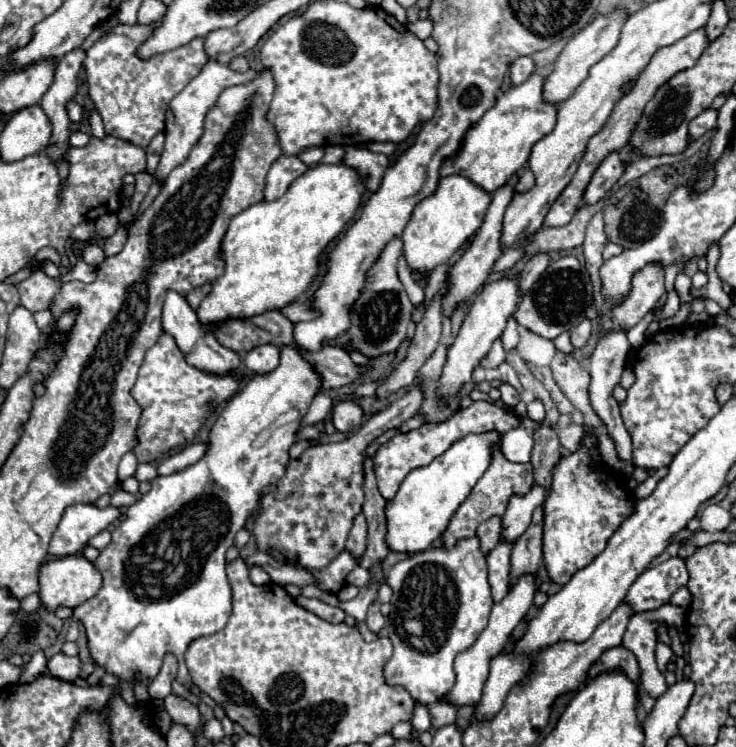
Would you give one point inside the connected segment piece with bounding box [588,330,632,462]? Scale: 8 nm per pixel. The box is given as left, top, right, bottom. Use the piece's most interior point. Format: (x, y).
(607, 361)

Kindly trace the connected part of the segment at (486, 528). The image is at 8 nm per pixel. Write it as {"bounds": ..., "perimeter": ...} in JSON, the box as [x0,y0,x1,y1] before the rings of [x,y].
{"bounds":[476,516,502,554],"perimeter":[[[492,516],[478,526],[476,534],[480,538],[480,548],[484,550],[484,554],[488,554],[496,546],[496,542],[500,540],[500,536],[498,536],[500,530],[502,530],[502,518],[500,516]]]}

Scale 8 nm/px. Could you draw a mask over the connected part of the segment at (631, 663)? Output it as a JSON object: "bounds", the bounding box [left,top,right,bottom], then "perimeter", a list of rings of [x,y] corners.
{"bounds":[588,646,640,682],"perimeter":[[[618,646],[618,648],[612,648],[612,650],[606,650],[600,660],[590,668],[588,676],[596,676],[604,670],[614,670],[614,668],[620,668],[628,674],[628,678],[632,678],[634,682],[640,682],[640,668],[638,668],[638,662],[636,662],[636,656],[626,650],[624,646]]]}

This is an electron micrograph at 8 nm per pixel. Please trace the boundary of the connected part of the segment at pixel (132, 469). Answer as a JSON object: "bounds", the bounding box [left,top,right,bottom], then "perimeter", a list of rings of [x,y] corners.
{"bounds":[118,452,138,482],"perimeter":[[[132,452],[124,454],[124,458],[122,458],[120,466],[118,466],[118,480],[122,482],[122,480],[126,480],[126,478],[134,476],[134,474],[136,474],[136,466],[138,466],[138,462],[136,462],[136,456],[134,456]]]}

